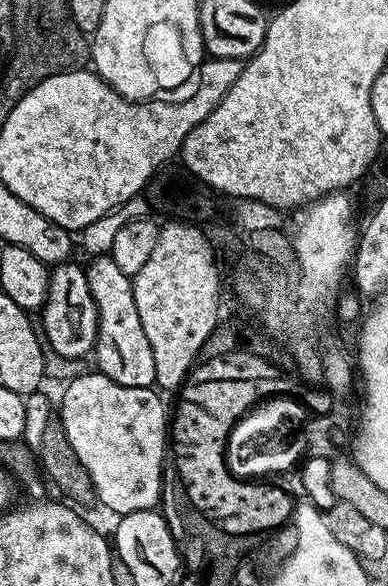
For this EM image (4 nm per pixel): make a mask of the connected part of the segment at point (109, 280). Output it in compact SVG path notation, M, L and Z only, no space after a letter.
M100 255L88 262L88 285L96 307L95 367L106 378L122 386L153 387L156 384L154 350L150 350L146 330L142 330L142 318L138 318L138 306L134 306L132 277L122 272L111 255Z

